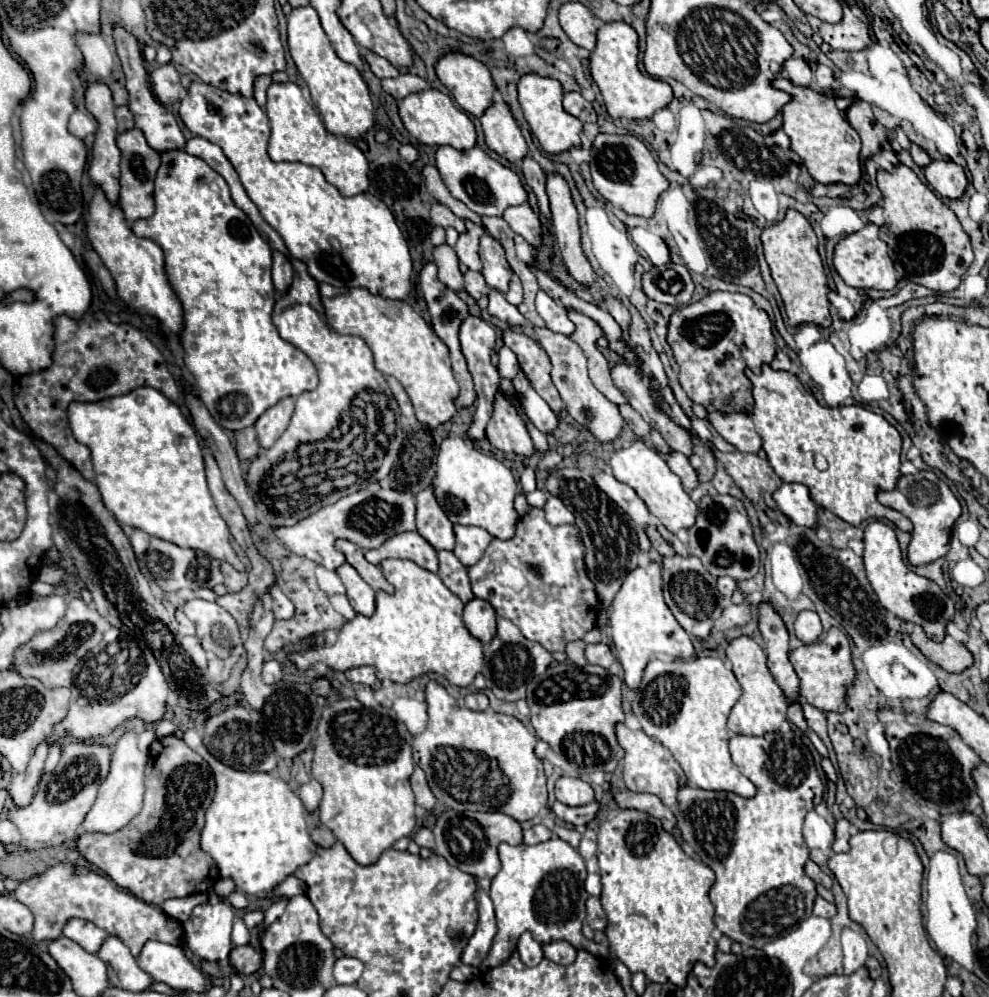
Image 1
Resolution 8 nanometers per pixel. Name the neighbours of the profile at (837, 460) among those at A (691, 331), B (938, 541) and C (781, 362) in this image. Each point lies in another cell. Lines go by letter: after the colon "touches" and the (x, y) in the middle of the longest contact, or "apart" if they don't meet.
A: touches (750, 388)
B: touches (894, 508)
C: touches (777, 370)

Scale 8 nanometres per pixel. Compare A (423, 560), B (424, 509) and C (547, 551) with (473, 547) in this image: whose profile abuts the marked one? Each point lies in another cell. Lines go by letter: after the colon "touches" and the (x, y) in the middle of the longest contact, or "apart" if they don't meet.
A: apart
B: touches (454, 537)
C: touches (482, 556)

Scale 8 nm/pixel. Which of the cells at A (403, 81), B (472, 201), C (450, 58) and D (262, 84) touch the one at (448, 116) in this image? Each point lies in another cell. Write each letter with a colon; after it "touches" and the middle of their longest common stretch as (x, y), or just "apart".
A: touches (413, 92)
B: touches (455, 148)
C: touches (458, 105)
D: apart

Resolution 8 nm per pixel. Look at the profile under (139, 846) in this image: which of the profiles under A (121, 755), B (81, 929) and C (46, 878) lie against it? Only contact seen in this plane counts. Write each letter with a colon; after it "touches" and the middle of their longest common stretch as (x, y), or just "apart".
A: touches (136, 814)
B: apart
C: touches (127, 890)

